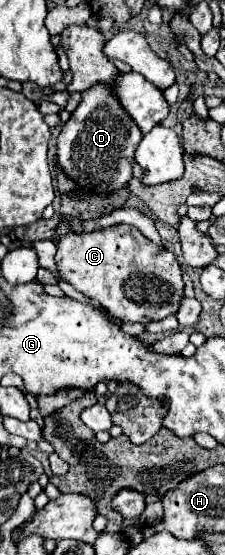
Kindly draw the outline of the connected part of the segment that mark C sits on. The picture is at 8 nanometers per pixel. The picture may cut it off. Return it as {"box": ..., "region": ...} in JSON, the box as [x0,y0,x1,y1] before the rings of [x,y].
{"box":[57,225,181,323],"region":[[[113,225],[95,233],[69,233],[57,243],[57,271],[79,293],[101,305],[113,319],[151,323],[179,309],[181,267],[171,251],[159,249],[139,229]]]}

